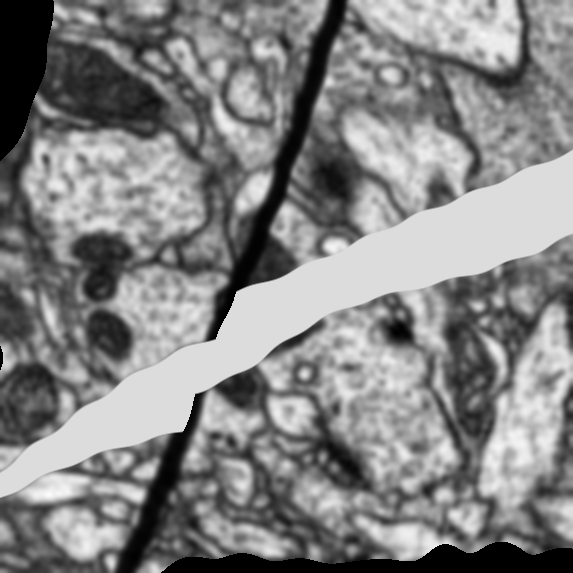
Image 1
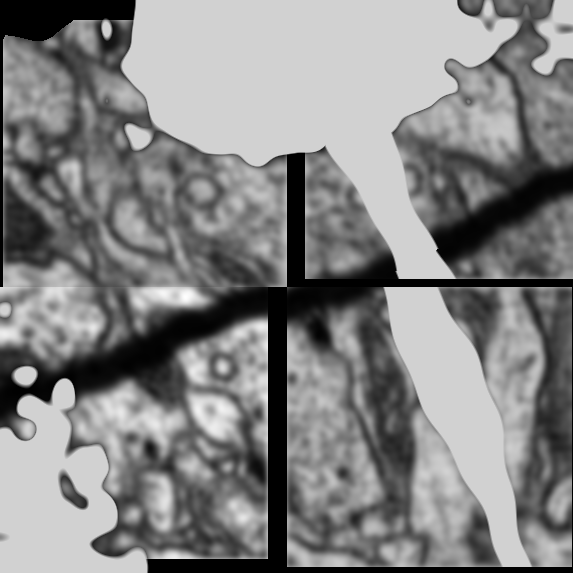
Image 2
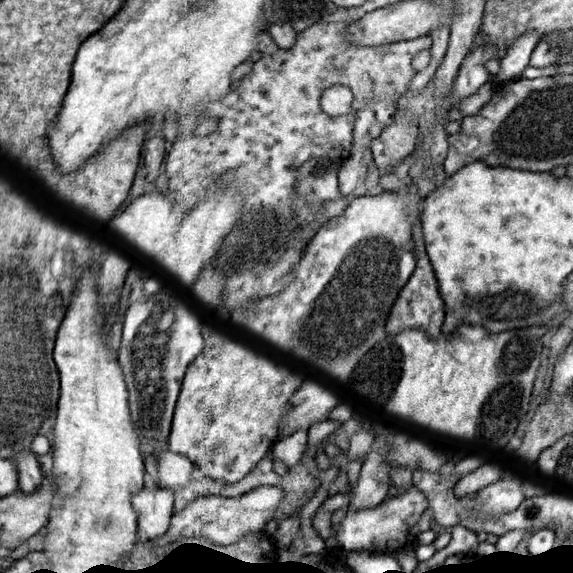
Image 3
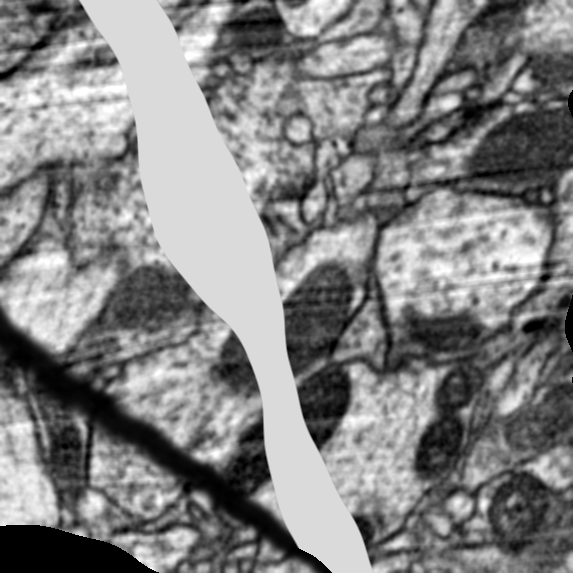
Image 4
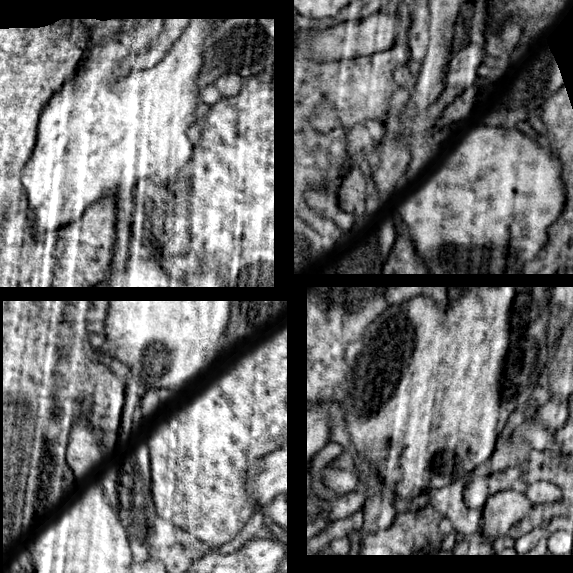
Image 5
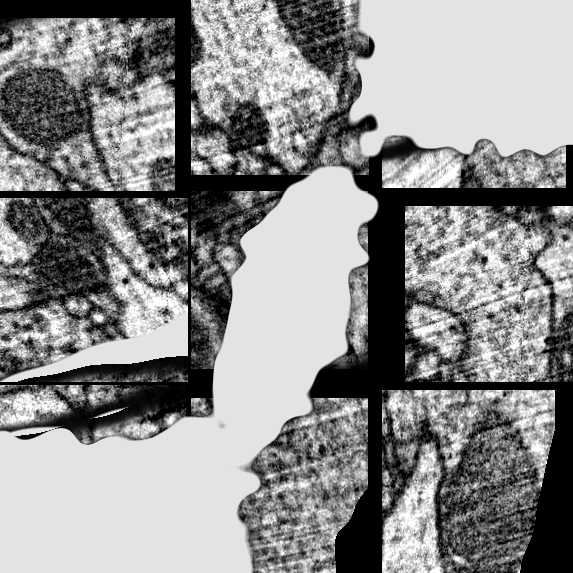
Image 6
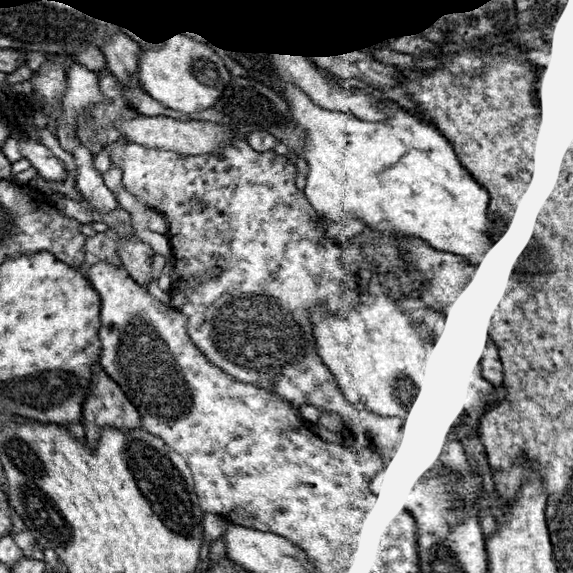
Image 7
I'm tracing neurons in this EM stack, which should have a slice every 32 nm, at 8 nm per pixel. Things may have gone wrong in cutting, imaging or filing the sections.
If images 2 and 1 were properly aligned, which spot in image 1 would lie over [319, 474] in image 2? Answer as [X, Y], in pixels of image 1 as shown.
[390, 449]

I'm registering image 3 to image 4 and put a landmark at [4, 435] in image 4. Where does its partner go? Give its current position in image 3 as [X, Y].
[92, 403]

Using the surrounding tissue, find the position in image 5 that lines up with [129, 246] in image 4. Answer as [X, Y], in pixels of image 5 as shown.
[227, 247]

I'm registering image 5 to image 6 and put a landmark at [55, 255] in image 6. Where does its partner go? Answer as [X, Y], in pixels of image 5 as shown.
[247, 35]

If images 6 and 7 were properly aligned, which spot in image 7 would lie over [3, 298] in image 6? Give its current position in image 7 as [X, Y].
[187, 143]

